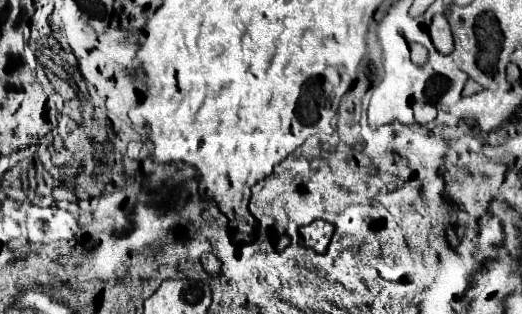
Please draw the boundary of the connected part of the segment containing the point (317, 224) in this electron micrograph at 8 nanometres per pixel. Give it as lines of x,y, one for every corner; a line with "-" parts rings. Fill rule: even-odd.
314,221
314,223
310,223
310,225
306,225
306,227
302,227
298,231
300,245
310,247
316,253
322,253
322,251
326,251
326,247
330,243
332,231
334,231
334,227
330,223
326,223
326,221

